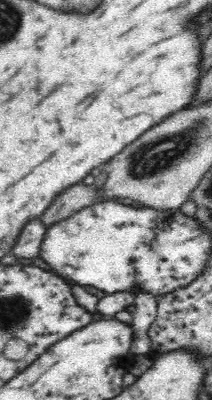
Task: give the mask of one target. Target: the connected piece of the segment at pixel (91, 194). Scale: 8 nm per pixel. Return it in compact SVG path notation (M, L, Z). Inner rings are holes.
M75 184L70 186L68 190L64 190L64 194L58 195L52 206L42 214L42 225L46 227L52 226L76 211L82 210L95 203L100 203L100 195L94 185L84 186L84 184Z

